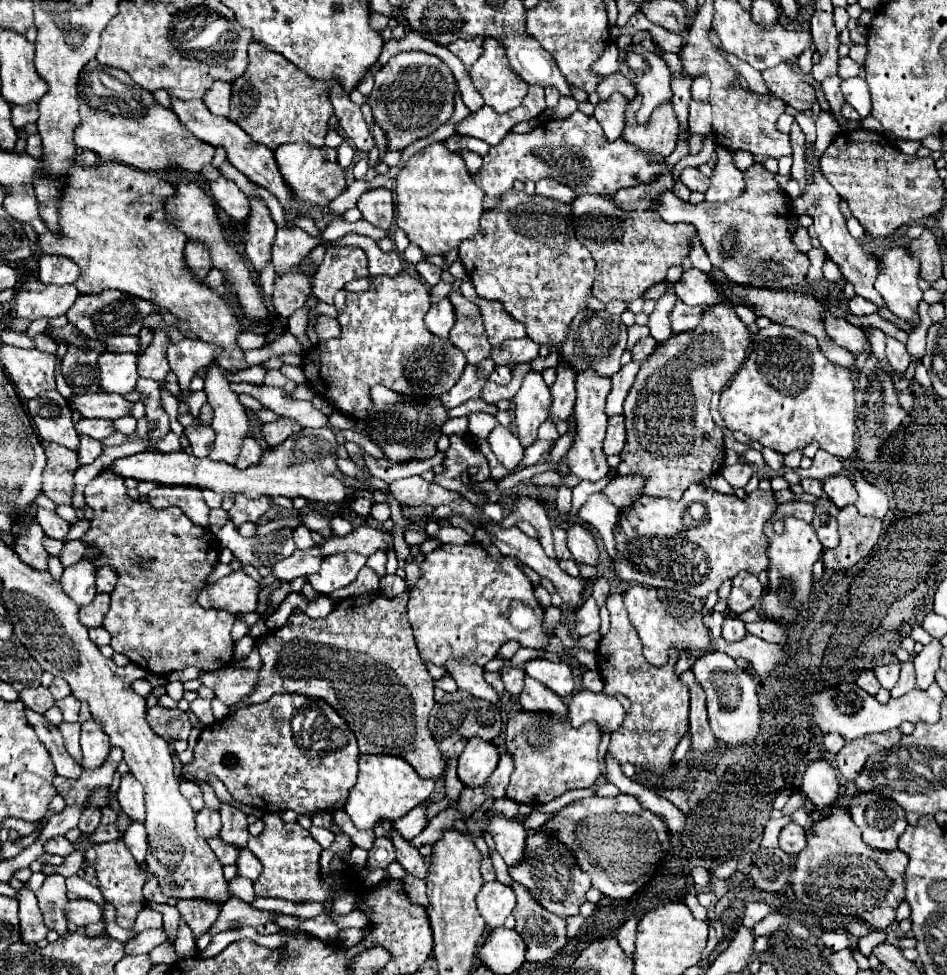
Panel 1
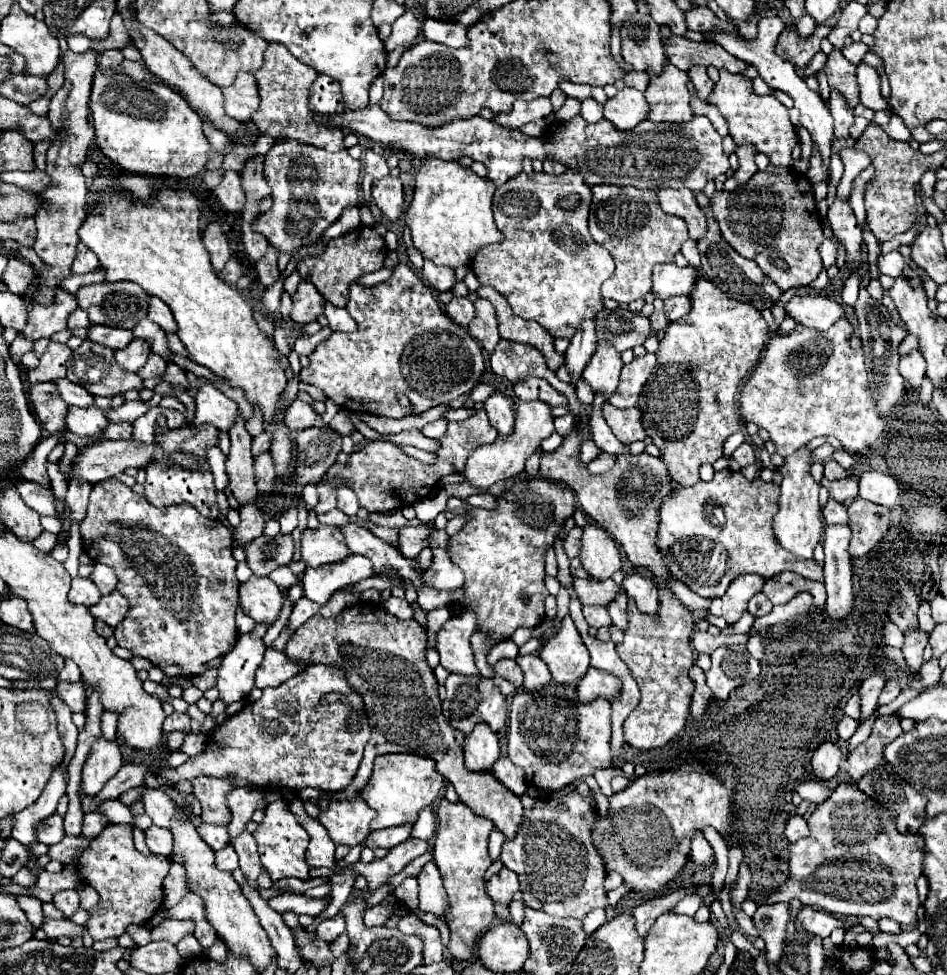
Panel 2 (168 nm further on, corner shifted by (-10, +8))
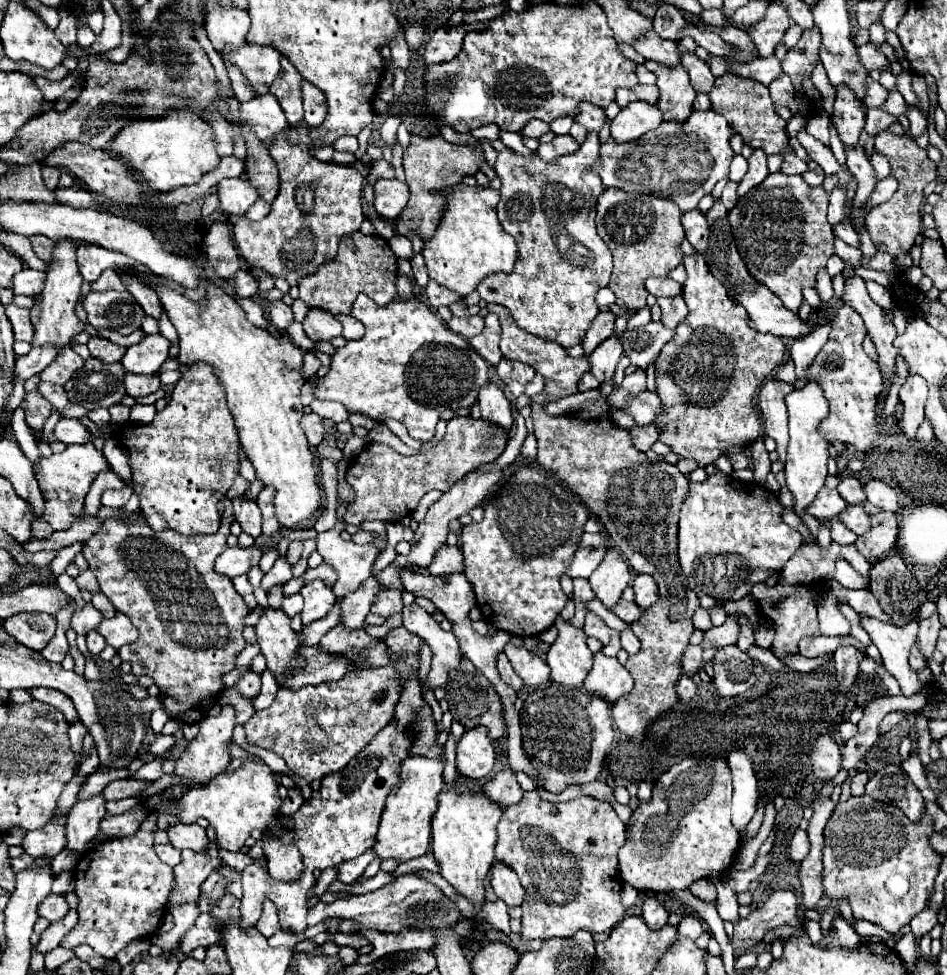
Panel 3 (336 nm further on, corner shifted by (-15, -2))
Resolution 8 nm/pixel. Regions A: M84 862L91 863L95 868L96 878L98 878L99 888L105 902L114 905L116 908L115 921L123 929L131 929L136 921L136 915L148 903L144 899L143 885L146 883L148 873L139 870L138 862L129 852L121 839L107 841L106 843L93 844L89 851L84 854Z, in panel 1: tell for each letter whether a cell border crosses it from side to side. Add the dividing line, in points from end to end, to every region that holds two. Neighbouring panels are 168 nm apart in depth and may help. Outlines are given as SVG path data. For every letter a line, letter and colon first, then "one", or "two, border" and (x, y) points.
A: one

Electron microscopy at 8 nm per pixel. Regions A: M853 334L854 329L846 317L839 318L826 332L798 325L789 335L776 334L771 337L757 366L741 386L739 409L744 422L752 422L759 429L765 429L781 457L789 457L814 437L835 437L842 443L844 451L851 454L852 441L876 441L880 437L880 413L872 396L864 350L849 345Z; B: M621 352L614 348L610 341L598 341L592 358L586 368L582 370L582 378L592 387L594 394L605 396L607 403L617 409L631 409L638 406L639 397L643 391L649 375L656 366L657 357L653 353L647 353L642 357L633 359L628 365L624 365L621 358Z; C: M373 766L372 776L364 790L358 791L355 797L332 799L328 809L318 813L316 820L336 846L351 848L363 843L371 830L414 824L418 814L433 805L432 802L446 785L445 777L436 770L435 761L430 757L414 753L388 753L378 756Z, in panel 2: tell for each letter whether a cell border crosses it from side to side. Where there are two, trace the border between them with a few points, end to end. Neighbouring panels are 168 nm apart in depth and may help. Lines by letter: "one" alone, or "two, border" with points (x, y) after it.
A: one
B: two, border (624, 365), (620, 369), (617, 386), (607, 400)
C: two, border (363, 790), (362, 796), (365, 802), (375, 812), (375, 816), (369, 822), (370, 830)

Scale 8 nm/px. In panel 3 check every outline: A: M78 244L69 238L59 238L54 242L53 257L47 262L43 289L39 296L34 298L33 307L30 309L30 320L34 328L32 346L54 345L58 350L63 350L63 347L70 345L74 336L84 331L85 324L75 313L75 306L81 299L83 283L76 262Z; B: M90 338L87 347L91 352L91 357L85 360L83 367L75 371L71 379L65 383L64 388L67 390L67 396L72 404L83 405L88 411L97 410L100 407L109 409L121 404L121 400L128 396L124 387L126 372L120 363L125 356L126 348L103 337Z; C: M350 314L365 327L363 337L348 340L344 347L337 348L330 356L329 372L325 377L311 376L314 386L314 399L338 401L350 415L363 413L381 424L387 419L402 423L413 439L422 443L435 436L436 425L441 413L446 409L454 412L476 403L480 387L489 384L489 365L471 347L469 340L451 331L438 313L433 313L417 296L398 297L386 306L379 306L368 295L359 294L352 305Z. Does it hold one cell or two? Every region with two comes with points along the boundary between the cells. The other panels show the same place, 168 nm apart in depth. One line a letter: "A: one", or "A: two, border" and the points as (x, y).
A: one
B: two, border (91, 356), (99, 358), (104, 362), (119, 362)
C: one

